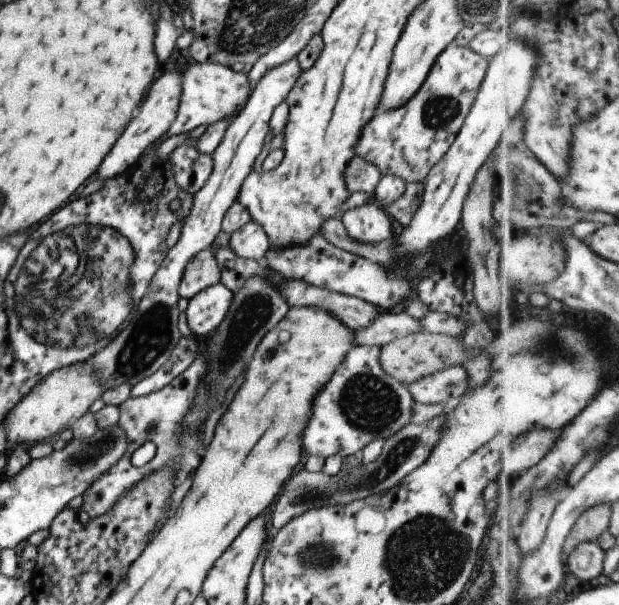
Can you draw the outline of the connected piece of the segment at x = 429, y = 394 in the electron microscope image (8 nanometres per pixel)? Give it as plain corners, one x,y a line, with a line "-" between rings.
461,365
427,376
407,386
414,401
425,405
443,404
468,389
468,373

